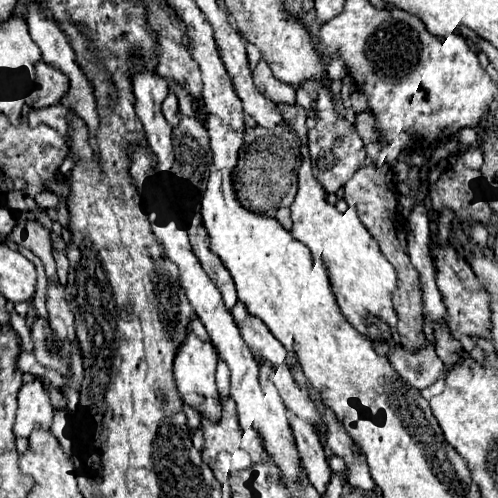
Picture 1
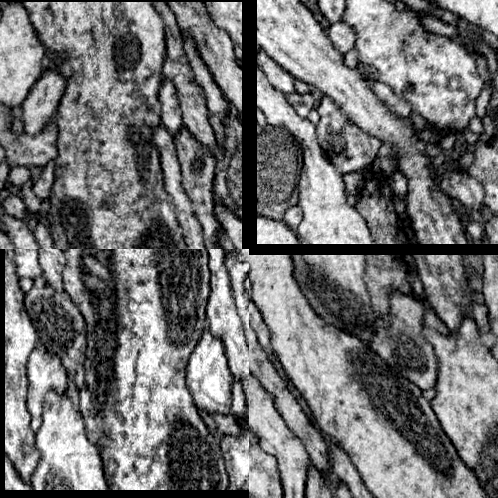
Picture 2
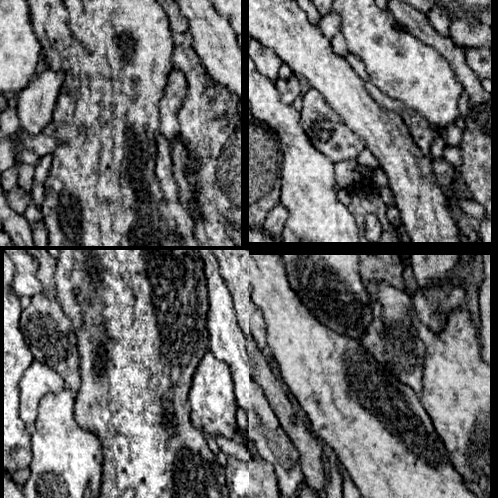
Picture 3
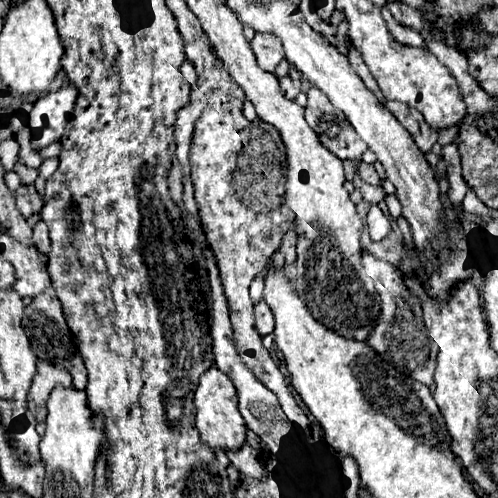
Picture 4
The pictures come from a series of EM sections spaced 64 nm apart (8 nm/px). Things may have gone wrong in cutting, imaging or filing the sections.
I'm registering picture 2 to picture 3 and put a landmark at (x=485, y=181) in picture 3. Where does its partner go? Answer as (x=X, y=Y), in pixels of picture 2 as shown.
(x=491, y=180)

